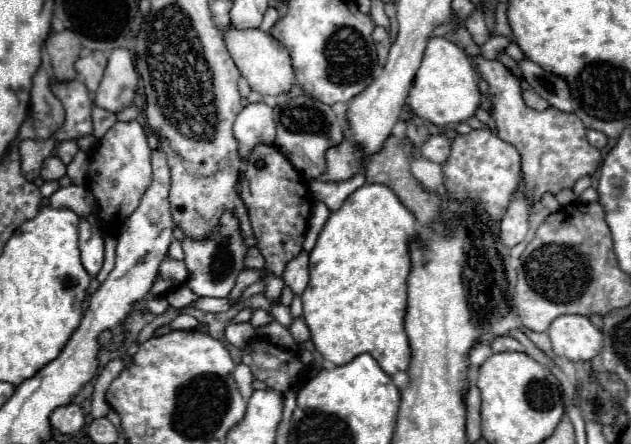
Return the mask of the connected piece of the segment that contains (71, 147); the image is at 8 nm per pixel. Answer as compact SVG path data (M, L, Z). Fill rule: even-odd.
M76 140L60 142L60 144L58 144L58 148L56 148L56 156L58 156L64 164L70 164L76 152L78 152L78 144L76 144Z

